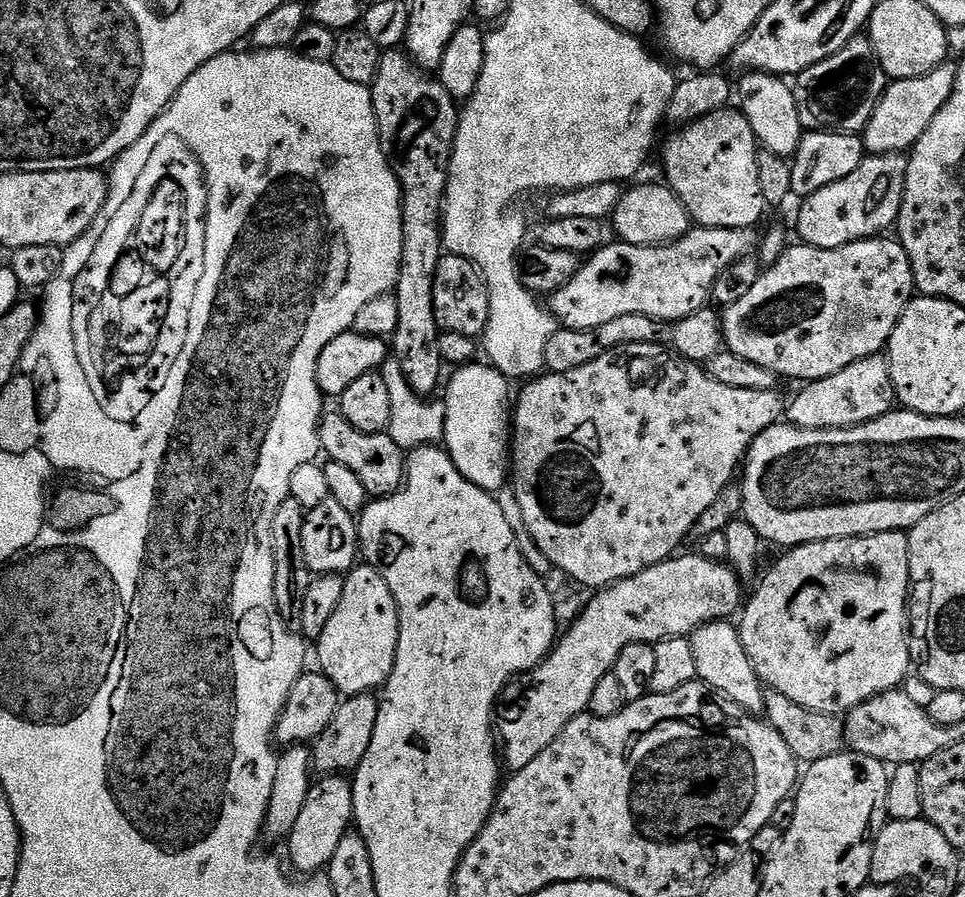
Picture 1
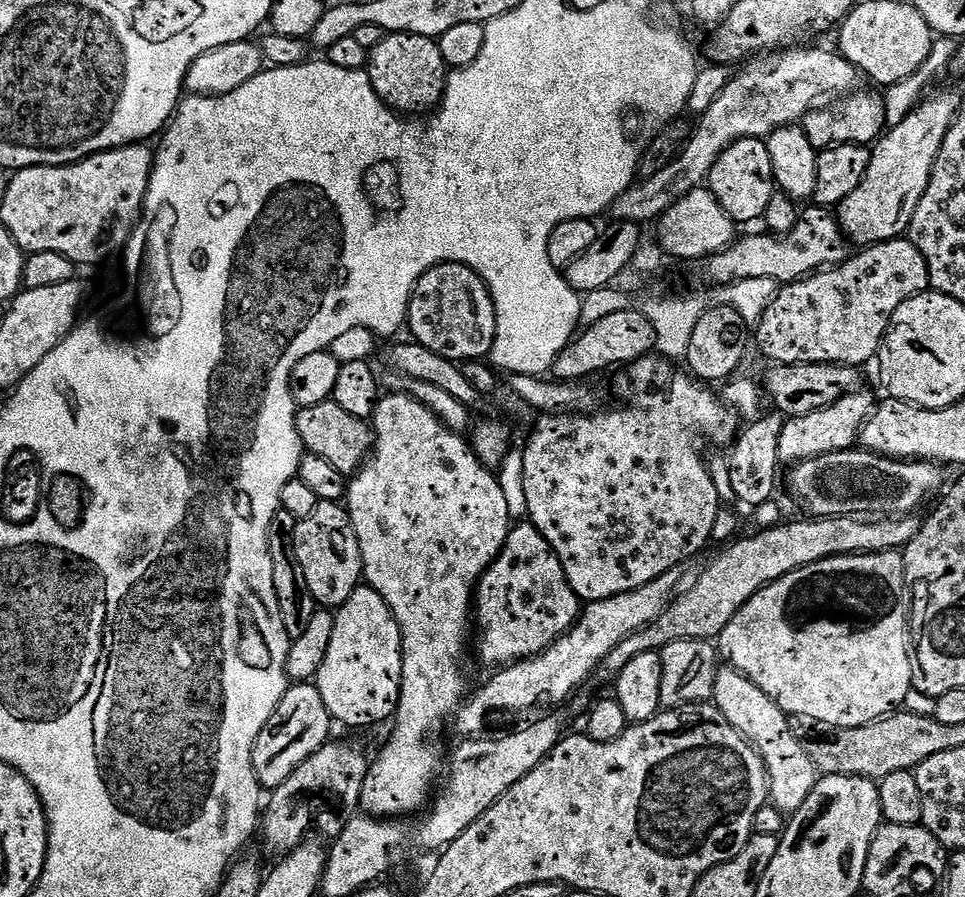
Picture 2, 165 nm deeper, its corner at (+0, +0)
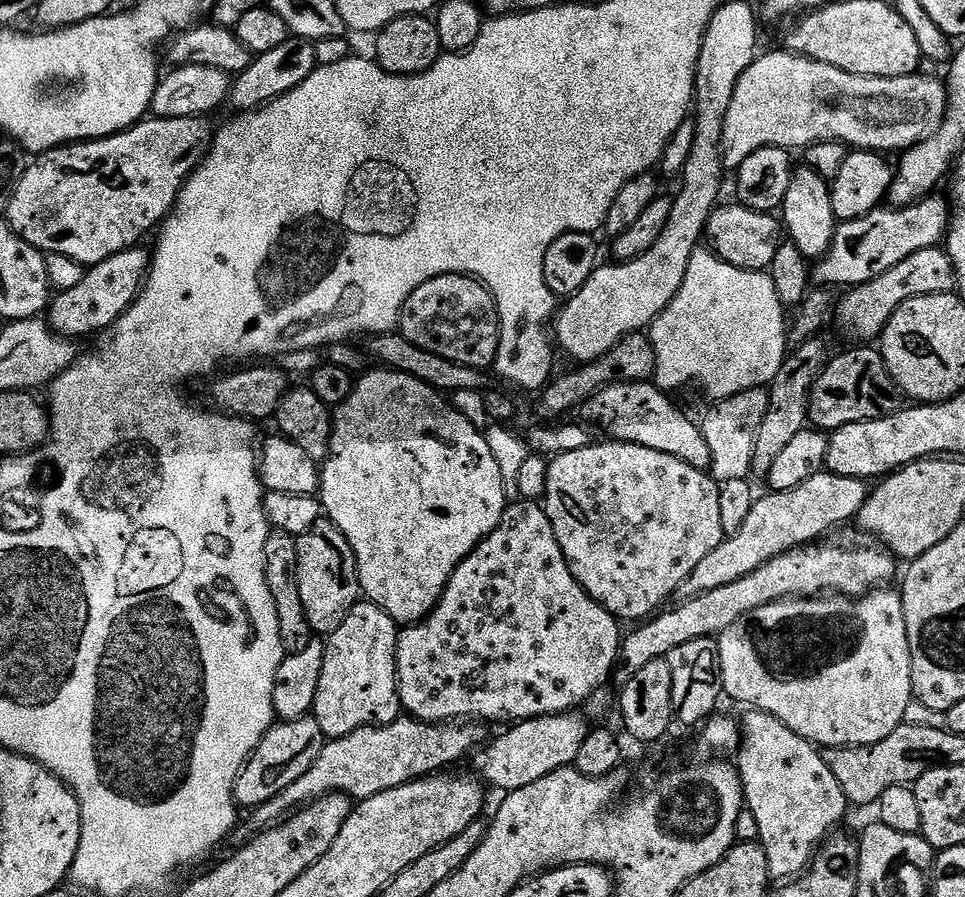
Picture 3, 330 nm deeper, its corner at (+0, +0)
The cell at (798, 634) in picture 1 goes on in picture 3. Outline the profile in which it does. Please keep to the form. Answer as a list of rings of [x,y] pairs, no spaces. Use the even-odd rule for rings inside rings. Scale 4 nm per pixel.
[[[881,586],[867,592],[865,596],[842,596],[839,594],[821,594],[819,596],[789,596],[786,600],[776,600],[756,608],[744,619],[734,622],[724,632],[719,633],[720,645],[720,686],[725,697],[737,700],[740,704],[748,704],[749,709],[765,712],[778,722],[782,722],[794,734],[798,734],[811,744],[824,748],[857,748],[859,744],[882,742],[886,734],[894,734],[898,725],[904,723],[906,706],[910,706],[912,695],[912,663],[910,662],[910,642],[906,634],[906,614],[904,613],[904,597],[899,591],[891,592],[891,587]]]

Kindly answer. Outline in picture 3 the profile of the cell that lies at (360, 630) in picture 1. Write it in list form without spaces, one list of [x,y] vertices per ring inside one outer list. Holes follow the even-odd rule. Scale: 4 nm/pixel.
[[[357,602],[352,608],[350,614],[346,614],[346,622],[342,622],[342,626],[338,626],[338,630],[334,630],[332,636],[327,637],[324,646],[324,665],[322,666],[322,674],[318,678],[318,694],[316,701],[312,707],[312,712],[316,717],[318,726],[322,726],[325,737],[335,738],[337,736],[345,736],[359,728],[370,728],[377,724],[389,724],[395,720],[399,720],[402,715],[400,706],[400,692],[396,689],[396,638],[398,635],[398,625],[396,621],[390,619],[377,604],[367,602]]]

